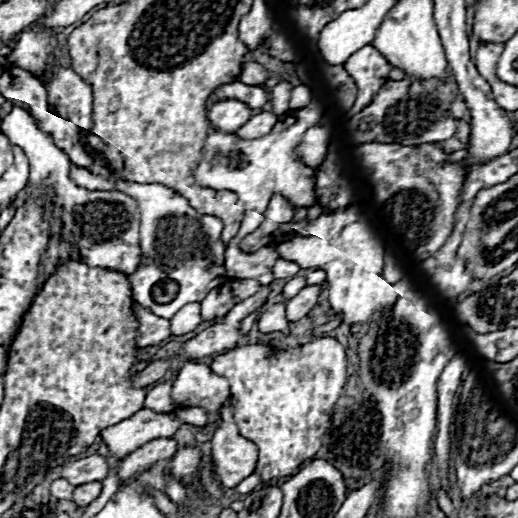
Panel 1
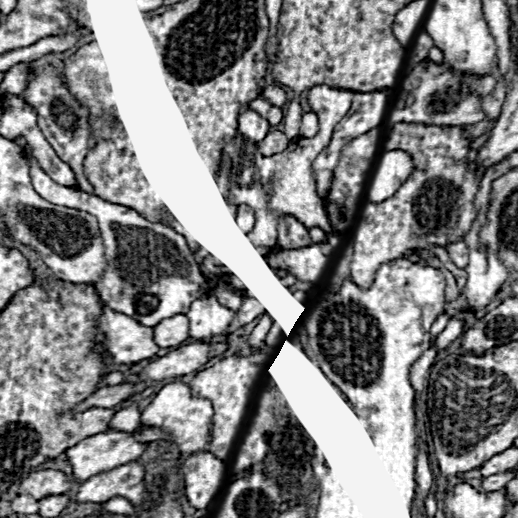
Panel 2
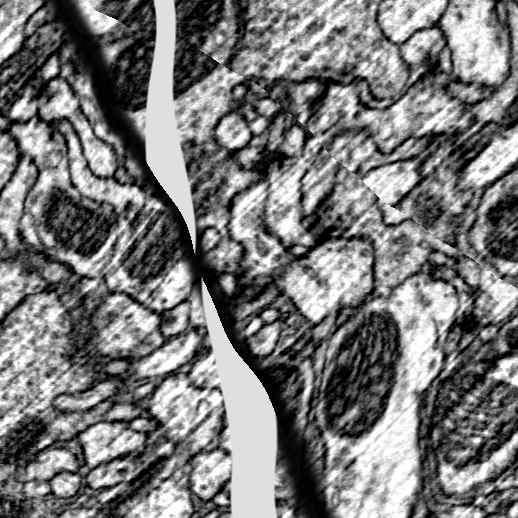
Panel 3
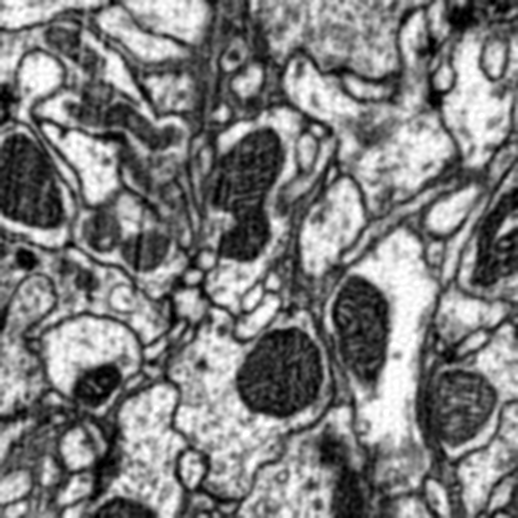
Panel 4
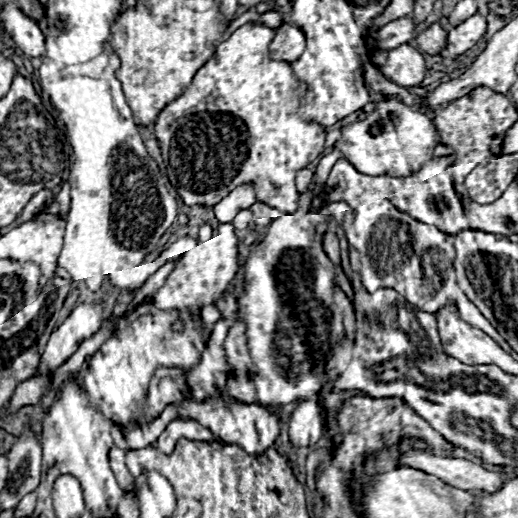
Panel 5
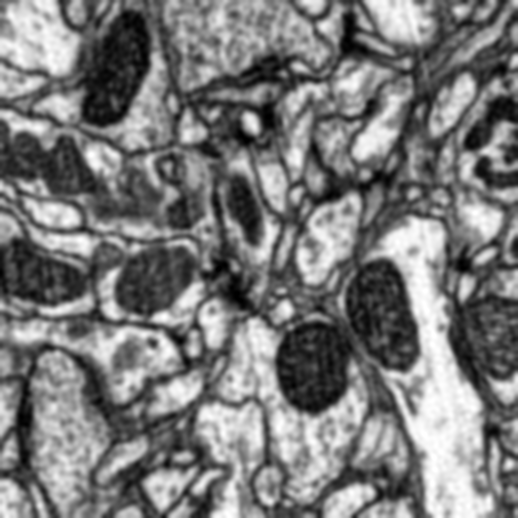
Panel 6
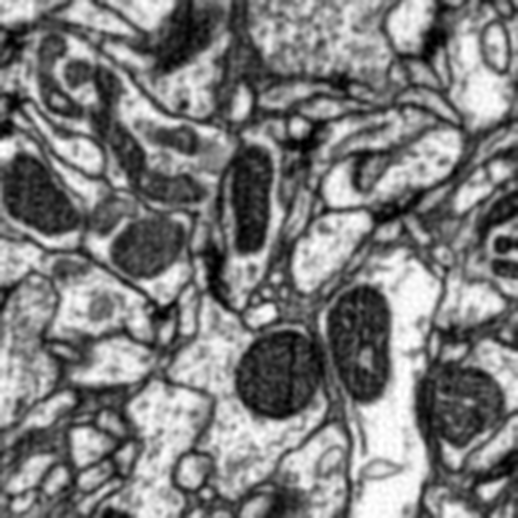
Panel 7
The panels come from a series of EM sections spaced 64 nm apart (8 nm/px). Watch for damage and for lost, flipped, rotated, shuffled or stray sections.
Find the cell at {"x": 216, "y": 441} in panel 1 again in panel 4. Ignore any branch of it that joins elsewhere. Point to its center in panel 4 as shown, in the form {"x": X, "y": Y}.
{"x": 193, "y": 467}

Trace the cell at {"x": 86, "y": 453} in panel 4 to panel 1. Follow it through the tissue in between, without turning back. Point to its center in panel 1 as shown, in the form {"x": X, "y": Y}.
{"x": 128, "y": 436}

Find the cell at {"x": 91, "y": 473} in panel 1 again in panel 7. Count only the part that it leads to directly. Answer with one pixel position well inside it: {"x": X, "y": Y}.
{"x": 29, "y": 476}

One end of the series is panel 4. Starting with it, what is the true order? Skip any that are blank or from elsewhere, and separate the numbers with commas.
4, 5, 7, 6, 3, 2, 1

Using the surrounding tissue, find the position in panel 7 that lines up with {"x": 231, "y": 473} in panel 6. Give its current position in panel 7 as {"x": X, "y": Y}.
{"x": 162, "y": 450}

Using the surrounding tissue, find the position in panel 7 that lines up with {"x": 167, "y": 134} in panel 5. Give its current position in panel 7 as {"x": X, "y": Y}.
{"x": 319, "y": 399}

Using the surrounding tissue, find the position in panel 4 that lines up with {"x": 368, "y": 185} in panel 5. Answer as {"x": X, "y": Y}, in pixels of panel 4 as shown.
{"x": 122, "y": 314}

